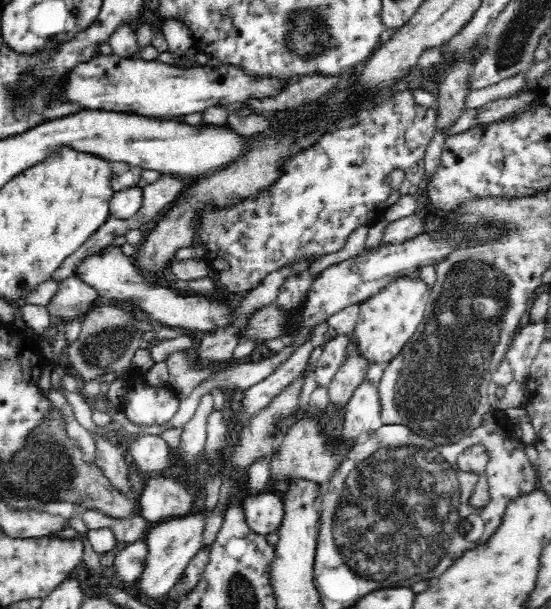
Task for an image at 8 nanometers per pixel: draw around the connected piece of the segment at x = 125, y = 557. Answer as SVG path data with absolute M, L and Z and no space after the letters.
M144 540L129 543L126 548L116 552L112 563L115 570L115 582L127 587L133 584L140 570L143 569L145 556L147 556L147 547Z

